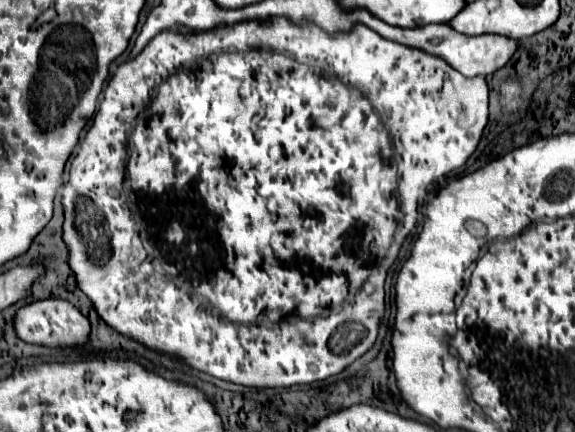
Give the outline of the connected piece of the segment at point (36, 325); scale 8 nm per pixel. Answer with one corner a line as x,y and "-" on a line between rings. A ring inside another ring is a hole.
46,300
46,302
32,302
16,312
16,334
20,340
28,344
40,346
74,346
88,340
90,324
88,320
66,300

